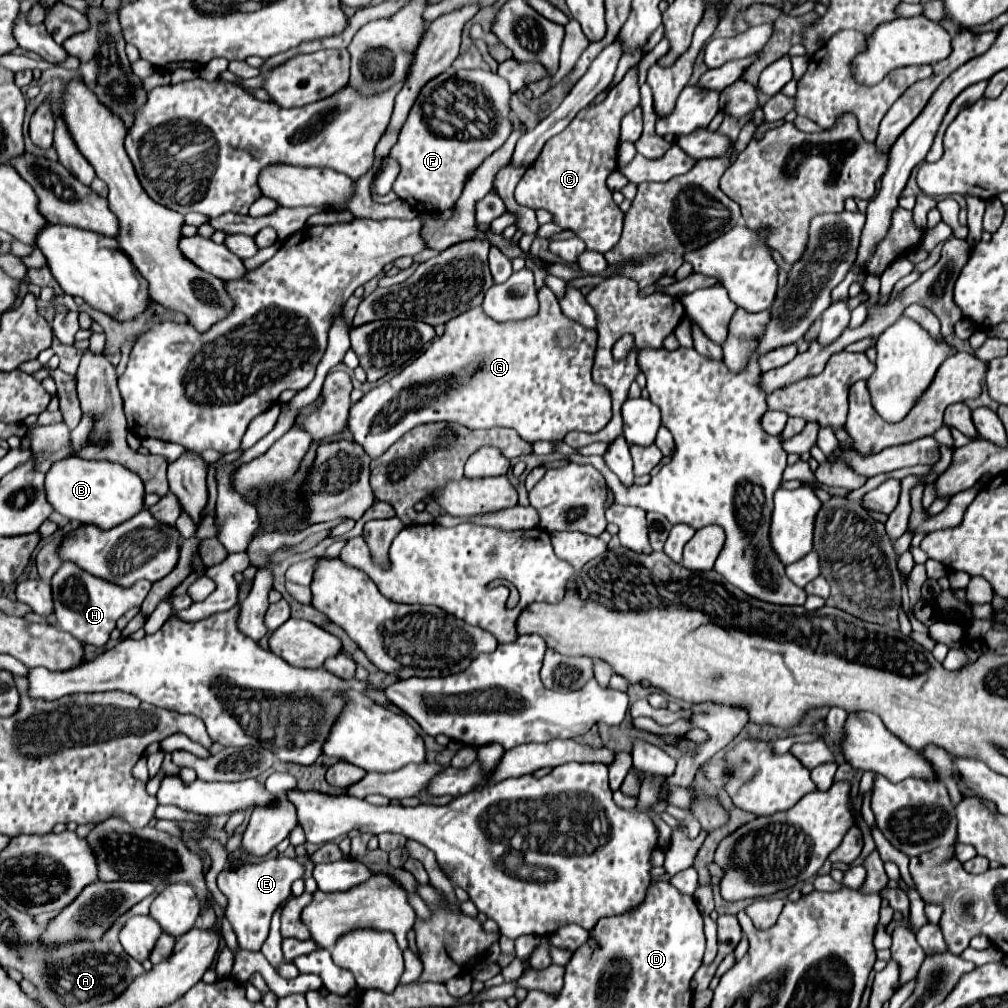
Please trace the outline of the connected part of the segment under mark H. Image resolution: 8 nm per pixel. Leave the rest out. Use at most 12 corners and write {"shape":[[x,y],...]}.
{"shape":[[63,562],[51,580],[57,626],[105,646],[151,582],[121,588]]}

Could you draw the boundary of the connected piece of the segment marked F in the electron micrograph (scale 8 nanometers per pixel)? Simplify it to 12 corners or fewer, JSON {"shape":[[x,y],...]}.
{"shape":[[487,70],[423,86],[389,156],[417,212],[455,204],[511,134]]}

